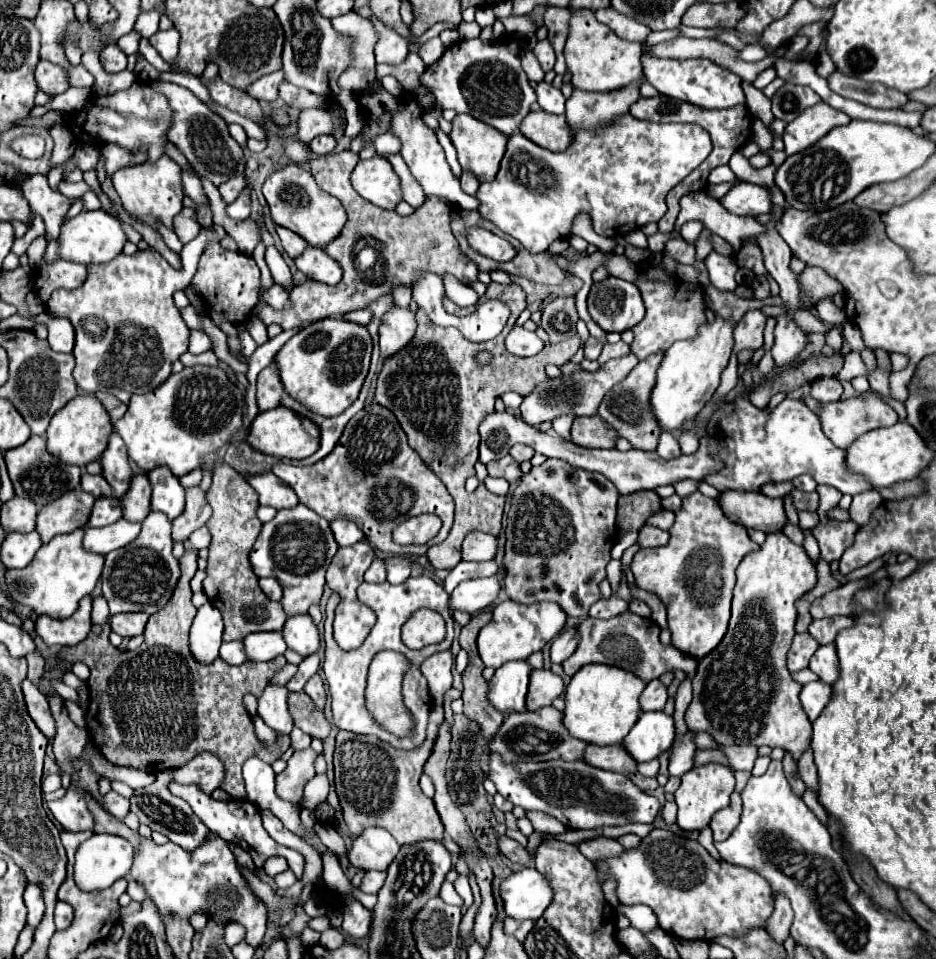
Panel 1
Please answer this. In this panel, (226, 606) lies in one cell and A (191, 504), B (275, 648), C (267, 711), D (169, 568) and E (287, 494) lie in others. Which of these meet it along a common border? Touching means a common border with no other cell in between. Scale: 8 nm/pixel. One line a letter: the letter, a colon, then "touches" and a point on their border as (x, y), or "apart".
A: touches (209, 505)
B: touches (260, 631)
C: apart
D: apart
E: touches (252, 488)

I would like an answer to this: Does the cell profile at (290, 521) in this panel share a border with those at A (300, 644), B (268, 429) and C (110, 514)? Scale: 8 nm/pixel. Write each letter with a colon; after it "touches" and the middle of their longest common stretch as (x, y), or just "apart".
A: touches (297, 614)
B: apart
C: apart

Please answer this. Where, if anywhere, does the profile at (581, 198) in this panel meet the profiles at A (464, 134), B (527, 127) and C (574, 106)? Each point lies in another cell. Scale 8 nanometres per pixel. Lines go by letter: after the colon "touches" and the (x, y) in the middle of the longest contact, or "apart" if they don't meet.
A: touches (499, 164)
B: touches (543, 146)
C: touches (599, 126)

